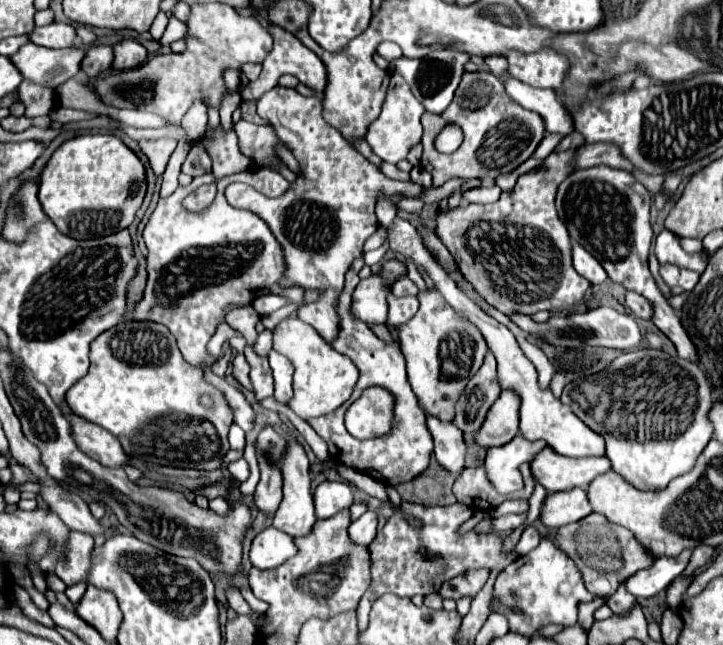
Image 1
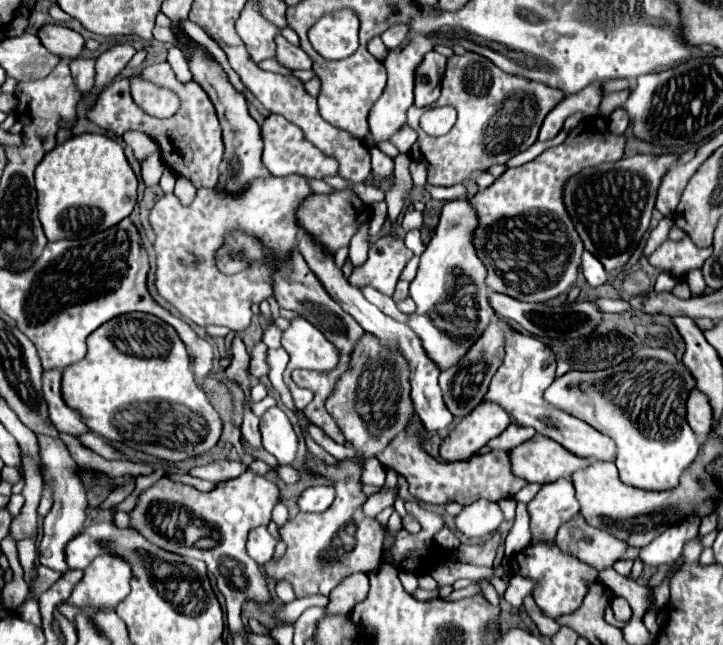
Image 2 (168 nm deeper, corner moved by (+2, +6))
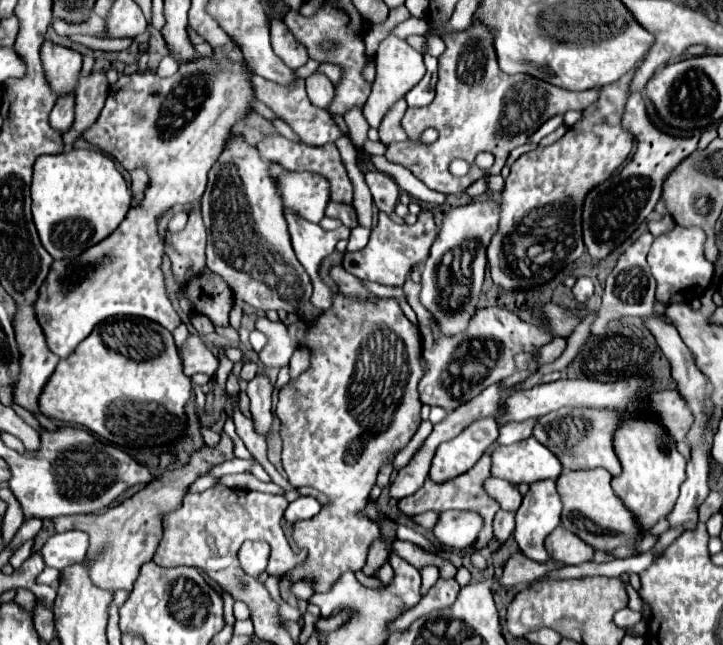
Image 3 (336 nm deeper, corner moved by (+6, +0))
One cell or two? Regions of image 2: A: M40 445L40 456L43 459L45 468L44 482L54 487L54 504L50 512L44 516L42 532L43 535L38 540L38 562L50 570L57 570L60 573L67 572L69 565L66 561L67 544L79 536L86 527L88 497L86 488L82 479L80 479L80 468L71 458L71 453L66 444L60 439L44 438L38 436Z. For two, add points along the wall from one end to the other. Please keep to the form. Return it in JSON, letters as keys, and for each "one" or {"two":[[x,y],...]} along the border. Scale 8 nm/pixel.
{"A":"one"}

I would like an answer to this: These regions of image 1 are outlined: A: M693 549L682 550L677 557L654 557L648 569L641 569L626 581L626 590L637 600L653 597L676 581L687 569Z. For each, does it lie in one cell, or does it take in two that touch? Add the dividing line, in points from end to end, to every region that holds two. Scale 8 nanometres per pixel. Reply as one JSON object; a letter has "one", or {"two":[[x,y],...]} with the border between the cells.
{"A":"one"}

